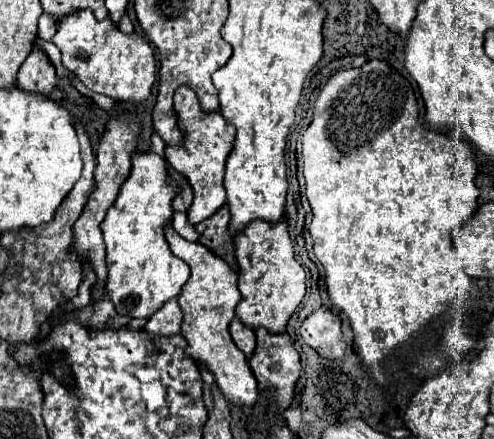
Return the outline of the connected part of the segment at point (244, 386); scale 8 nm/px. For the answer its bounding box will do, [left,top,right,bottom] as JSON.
[164,223,258,409]

